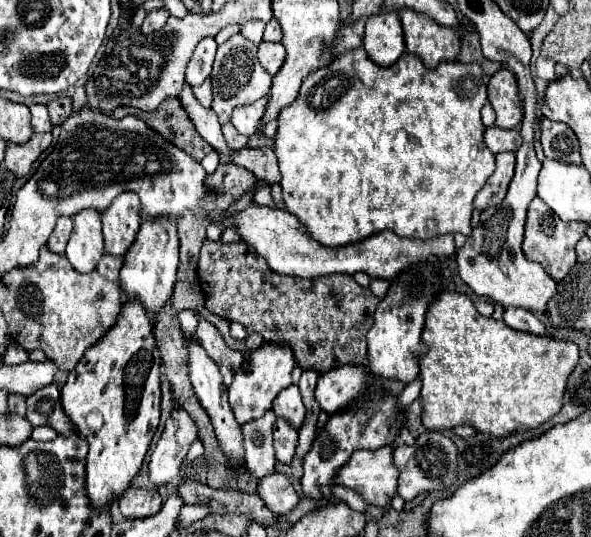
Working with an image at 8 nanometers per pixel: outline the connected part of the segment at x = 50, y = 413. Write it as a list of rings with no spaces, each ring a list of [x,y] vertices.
[[[51,384],[49,388],[41,388],[33,396],[27,398],[27,420],[33,426],[49,426],[59,434],[67,434],[73,430],[71,420],[63,412],[59,384]]]

